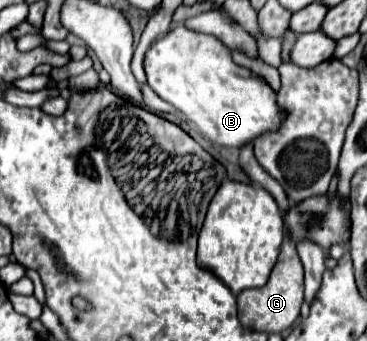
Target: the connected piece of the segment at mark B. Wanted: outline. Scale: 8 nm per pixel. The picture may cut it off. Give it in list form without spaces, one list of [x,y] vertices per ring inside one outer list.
[[[175,25],[169,33],[153,41],[153,45],[145,53],[143,67],[147,73],[149,87],[163,101],[179,109],[185,115],[185,119],[191,125],[195,125],[205,139],[209,139],[219,147],[241,147],[247,141],[253,141],[257,135],[277,129],[283,119],[277,109],[275,91],[271,91],[269,85],[261,81],[257,75],[253,75],[251,71],[245,71],[243,67],[235,65],[231,59],[231,51],[213,35],[191,31],[185,25]]]

